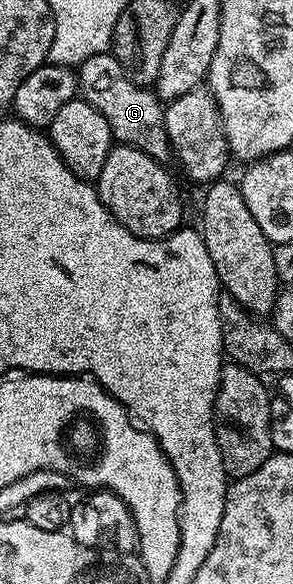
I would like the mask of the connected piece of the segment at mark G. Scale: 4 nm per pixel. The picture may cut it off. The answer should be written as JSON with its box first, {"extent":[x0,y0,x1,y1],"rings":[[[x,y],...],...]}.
{"extent":[75,52,173,164],"rings":[[[112,52],[91,56],[76,67],[75,73],[79,97],[100,112],[103,120],[107,120],[114,143],[133,146],[162,164],[173,158],[173,149],[167,136],[165,106],[161,99],[150,87],[138,86],[133,82]]]}

